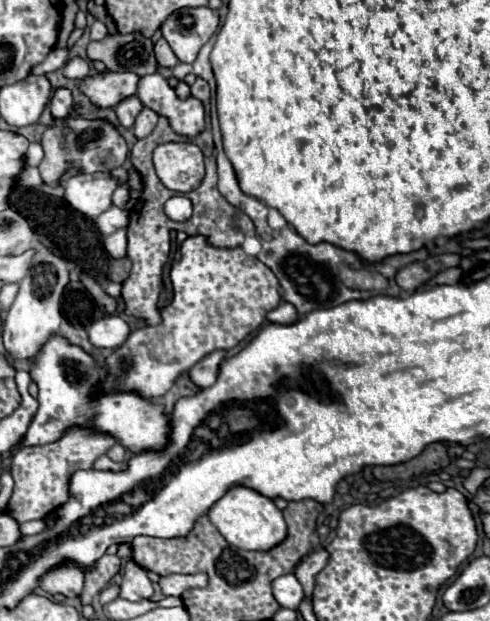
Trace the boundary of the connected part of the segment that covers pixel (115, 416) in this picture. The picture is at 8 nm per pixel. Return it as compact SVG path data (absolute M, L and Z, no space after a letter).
M52 336L48 340L48 344L40 350L40 354L32 360L32 372L30 372L32 380L38 384L40 392L38 392L38 402L40 408L32 420L32 424L28 426L26 436L20 440L20 446L40 446L40 444L50 444L54 440L58 440L66 428L80 424L80 426L94 426L100 432L112 434L114 438L118 438L118 442L132 450L132 452L142 452L142 450L158 450L162 446L166 446L168 442L168 416L162 412L162 406L144 400L136 394L98 394L102 392L102 380L106 376L104 366L94 362L92 356L88 356L82 348L66 342L62 336Z

